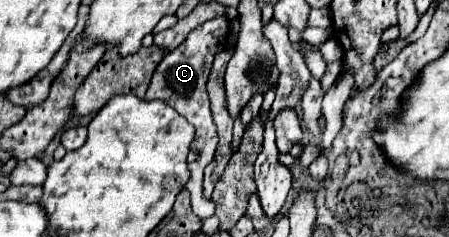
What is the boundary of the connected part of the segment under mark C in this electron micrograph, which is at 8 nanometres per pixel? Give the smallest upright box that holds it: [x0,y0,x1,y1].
[146,17,228,218]

